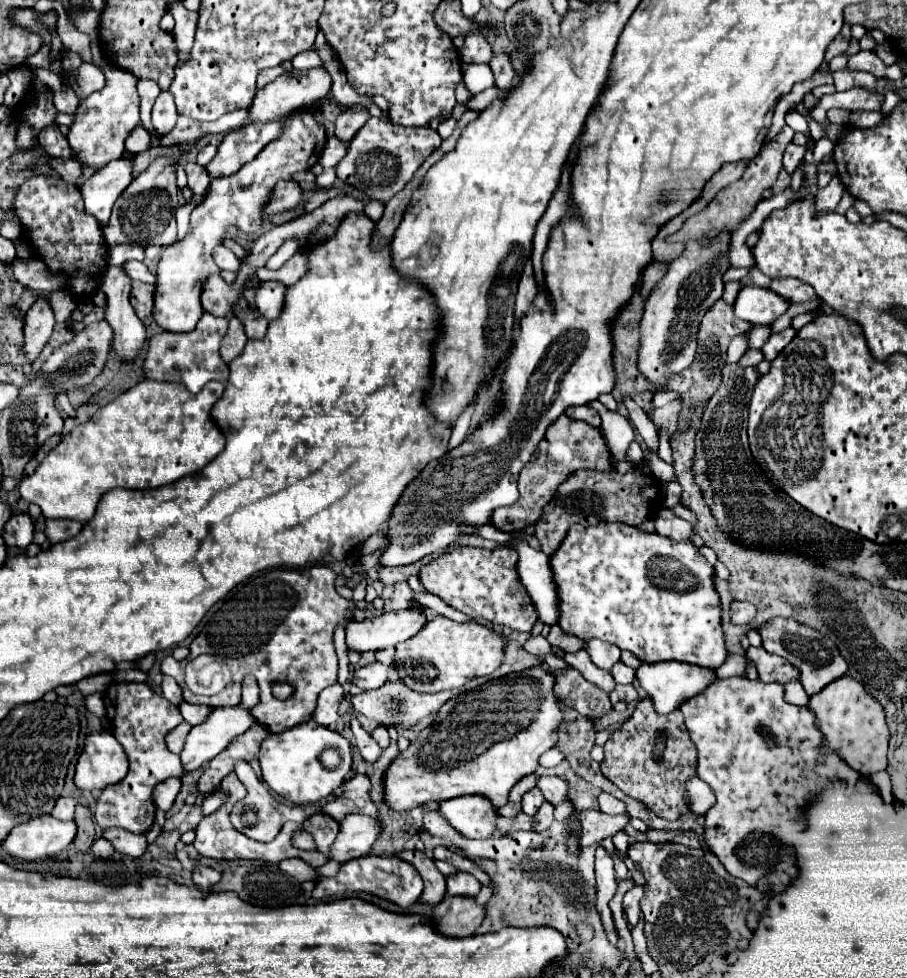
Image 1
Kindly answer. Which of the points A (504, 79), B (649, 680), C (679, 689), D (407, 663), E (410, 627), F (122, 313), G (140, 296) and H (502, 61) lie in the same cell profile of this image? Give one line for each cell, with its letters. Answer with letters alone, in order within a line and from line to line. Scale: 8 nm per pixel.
A H
B C
D
E
F
G

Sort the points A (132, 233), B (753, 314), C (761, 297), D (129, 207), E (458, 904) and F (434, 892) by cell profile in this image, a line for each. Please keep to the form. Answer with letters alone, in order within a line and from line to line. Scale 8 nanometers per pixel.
A D
B C
E
F

